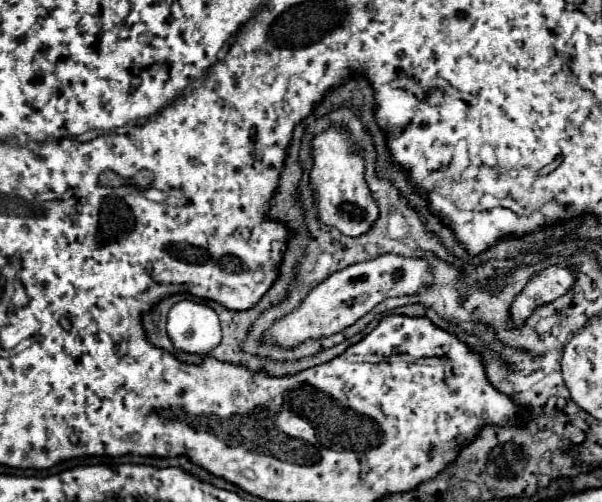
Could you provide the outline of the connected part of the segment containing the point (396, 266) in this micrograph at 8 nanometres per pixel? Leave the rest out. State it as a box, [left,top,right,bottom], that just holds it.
[262,253,434,349]

